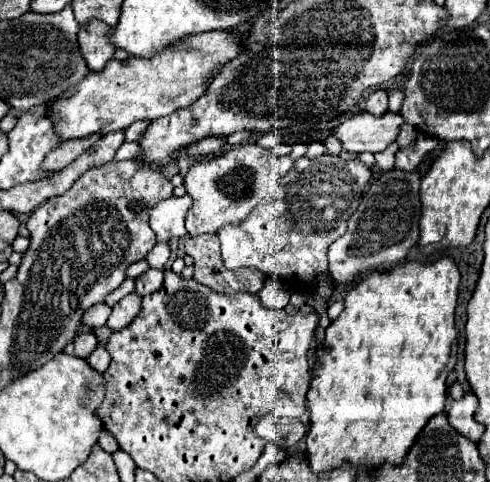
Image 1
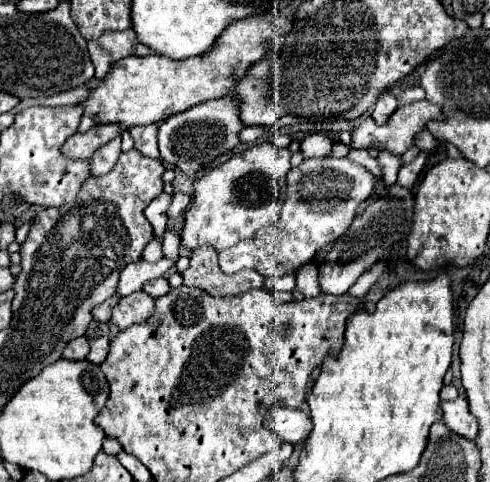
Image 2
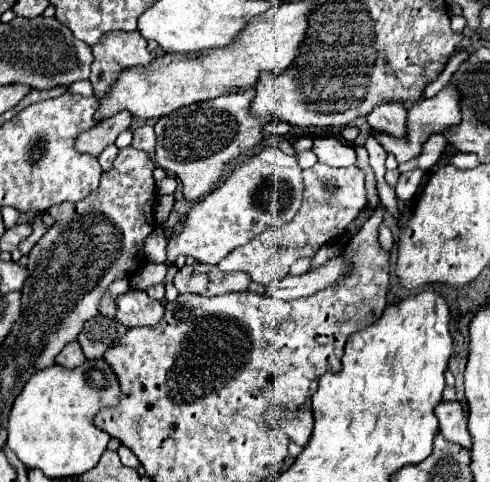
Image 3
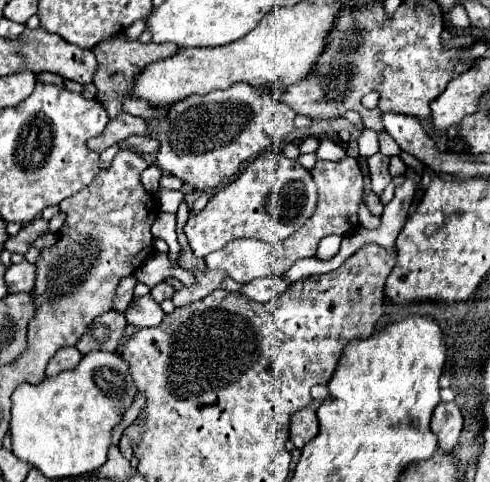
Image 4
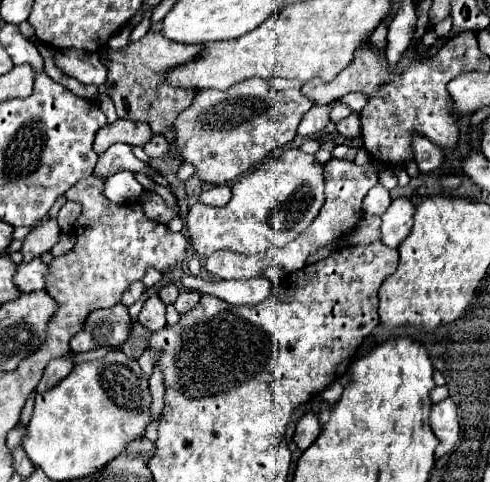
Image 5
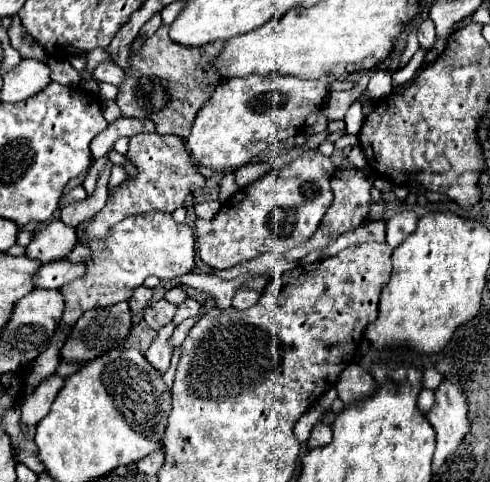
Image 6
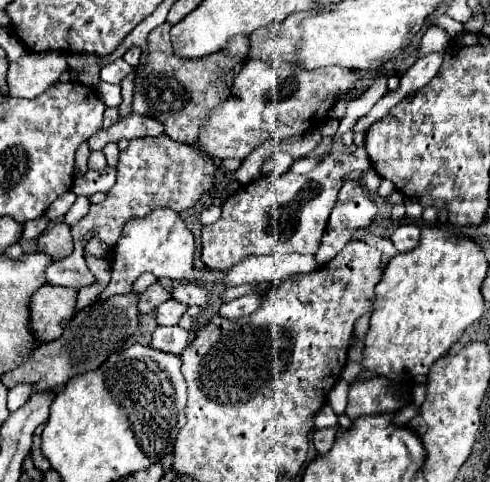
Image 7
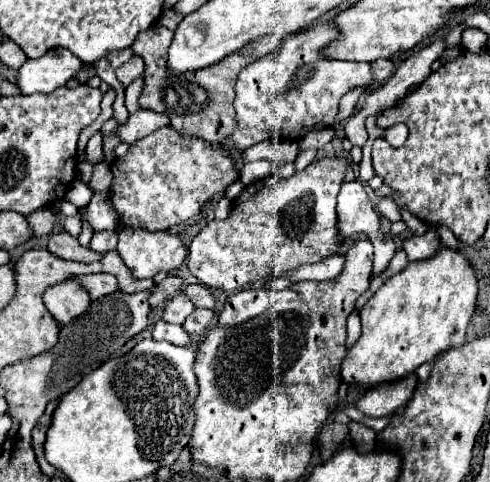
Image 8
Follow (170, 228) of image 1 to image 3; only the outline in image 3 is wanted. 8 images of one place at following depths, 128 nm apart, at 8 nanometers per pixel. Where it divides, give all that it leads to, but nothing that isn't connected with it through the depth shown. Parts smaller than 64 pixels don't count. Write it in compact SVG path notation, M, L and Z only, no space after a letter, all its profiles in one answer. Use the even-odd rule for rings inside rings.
M254 88L220 96L210 102L190 104L188 108L180 108L180 112L162 116L156 122L156 164L182 180L186 200L200 200L208 194L222 176L226 164L248 154L262 140L262 126L270 120L256 118L248 112L252 98Z

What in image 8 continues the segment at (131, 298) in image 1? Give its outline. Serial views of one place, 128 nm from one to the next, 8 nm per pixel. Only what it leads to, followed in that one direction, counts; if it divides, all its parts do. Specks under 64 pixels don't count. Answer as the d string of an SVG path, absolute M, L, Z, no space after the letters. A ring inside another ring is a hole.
M178 294L166 304L162 320L172 322L172 324L184 324L186 316L192 314L192 310L194 310L194 304L184 294Z

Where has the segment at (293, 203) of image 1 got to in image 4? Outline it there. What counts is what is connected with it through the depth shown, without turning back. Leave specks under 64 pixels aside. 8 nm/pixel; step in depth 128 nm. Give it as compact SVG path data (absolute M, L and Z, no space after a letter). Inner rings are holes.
M344 158L342 162L322 162L318 160L316 166L310 170L312 178L318 188L318 204L314 214L306 220L302 228L298 228L286 240L276 242L262 242L262 240L234 240L232 244L224 246L206 256L206 266L212 270L224 270L236 282L252 282L264 276L276 276L286 272L296 260L310 258L316 254L318 242L324 236L340 234L346 236L358 226L358 208L362 202L362 170L354 158Z

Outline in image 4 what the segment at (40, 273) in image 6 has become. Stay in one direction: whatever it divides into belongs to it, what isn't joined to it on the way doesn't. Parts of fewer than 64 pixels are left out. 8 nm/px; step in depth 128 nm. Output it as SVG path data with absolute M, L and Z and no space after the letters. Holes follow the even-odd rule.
M20 262L20 264L12 264L6 270L6 286L8 292L30 292L32 284L34 284L34 276L36 276L36 266L30 262Z

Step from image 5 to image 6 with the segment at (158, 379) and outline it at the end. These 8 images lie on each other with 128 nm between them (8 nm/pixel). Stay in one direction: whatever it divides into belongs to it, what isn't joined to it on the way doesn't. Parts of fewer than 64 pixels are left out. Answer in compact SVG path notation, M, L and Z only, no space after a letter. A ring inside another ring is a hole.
M166 324L164 328L158 330L156 340L150 344L148 352L146 352L146 360L156 368L156 372L160 372L160 376L166 374L166 370L170 368L170 358L172 358L172 350L168 344L168 338L174 332L174 324Z

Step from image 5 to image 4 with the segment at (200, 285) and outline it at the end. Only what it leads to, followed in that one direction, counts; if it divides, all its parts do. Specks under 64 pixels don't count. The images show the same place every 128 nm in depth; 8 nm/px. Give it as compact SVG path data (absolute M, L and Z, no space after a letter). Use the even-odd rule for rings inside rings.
M266 276L266 278L244 284L240 294L244 294L246 298L250 298L254 302L268 302L268 300L284 294L290 288L290 284L292 282L288 282L282 276Z

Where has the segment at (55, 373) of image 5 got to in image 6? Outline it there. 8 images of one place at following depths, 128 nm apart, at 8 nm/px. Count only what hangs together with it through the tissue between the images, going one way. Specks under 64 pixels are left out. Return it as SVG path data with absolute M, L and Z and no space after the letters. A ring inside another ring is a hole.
M58 374L48 376L20 406L22 410L22 422L28 426L36 426L48 412L50 406L58 394L58 390L64 386L64 378Z

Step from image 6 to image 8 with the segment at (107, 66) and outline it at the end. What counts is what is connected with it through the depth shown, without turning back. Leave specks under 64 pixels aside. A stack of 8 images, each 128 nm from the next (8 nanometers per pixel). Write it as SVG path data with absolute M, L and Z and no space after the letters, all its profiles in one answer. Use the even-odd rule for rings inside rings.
M134 56L130 62L122 64L120 68L116 68L116 78L128 86L132 80L136 80L138 76L144 74L144 60L140 56Z

